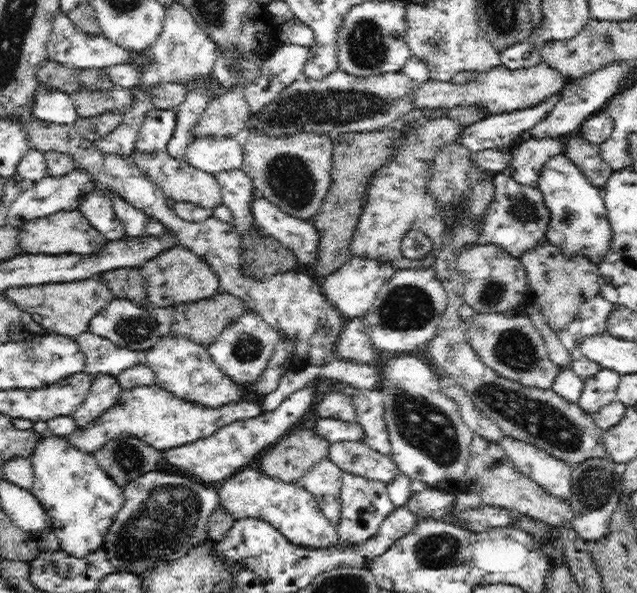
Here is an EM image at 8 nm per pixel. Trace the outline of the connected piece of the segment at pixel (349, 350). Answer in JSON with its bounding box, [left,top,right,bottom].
[334,316,380,364]

